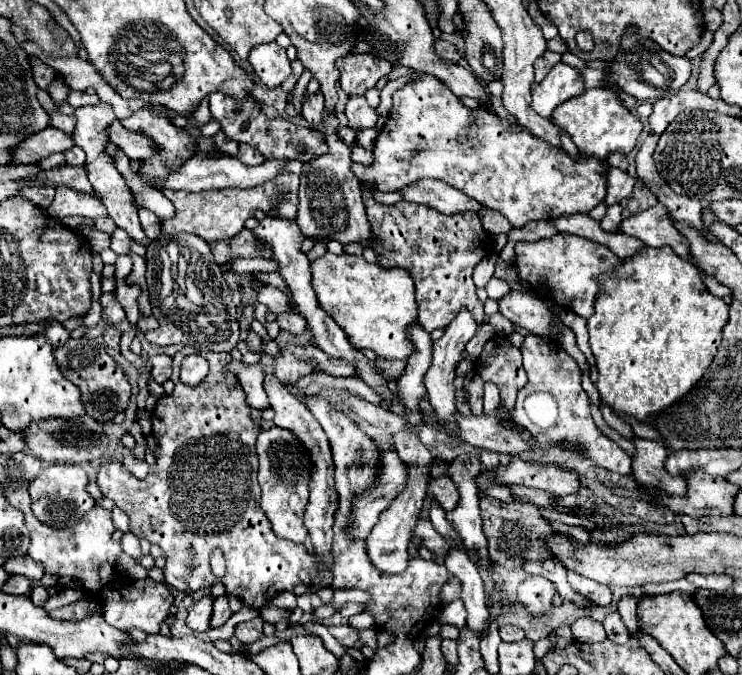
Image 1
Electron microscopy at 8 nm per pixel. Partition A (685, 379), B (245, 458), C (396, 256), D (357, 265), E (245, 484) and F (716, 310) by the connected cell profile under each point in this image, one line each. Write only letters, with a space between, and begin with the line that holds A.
A F
B E
C
D

